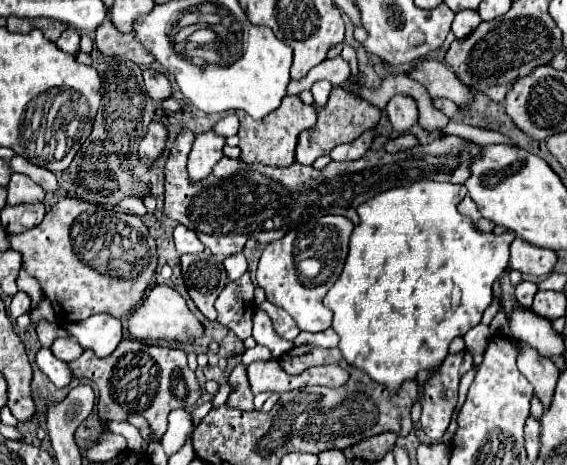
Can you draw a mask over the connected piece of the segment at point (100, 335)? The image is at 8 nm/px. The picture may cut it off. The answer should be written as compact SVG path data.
M95 314L83 322L69 324L65 328L75 340L95 352L95 356L109 356L121 342L121 320L109 314Z

